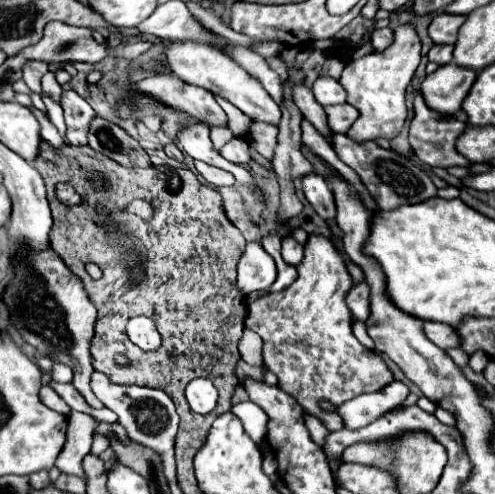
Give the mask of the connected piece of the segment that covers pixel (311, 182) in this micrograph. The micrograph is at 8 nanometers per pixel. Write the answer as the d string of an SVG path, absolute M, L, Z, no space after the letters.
M306 174L302 178L302 192L320 218L334 218L336 204L332 202L332 190L324 186L324 178L320 178L318 174Z

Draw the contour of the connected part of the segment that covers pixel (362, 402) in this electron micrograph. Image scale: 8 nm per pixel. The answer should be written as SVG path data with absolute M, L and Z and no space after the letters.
M394 380L378 392L356 396L356 398L344 402L342 406L334 406L327 400L322 400L320 406L325 411L338 412L344 420L344 428L358 430L358 428L372 424L382 414L400 406L406 400L406 396L408 396L408 386Z

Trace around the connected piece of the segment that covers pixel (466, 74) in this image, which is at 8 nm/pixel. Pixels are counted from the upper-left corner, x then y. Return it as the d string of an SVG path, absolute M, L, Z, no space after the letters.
M458 64L440 66L422 82L422 94L426 104L444 114L458 112L472 84L476 82L476 76L478 72L462 68Z

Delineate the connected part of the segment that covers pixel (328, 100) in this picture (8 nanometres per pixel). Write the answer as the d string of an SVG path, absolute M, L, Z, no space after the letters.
M318 78L312 86L312 92L316 96L316 100L322 106L330 106L330 104L344 104L346 102L346 94L344 88L338 80L334 78Z

